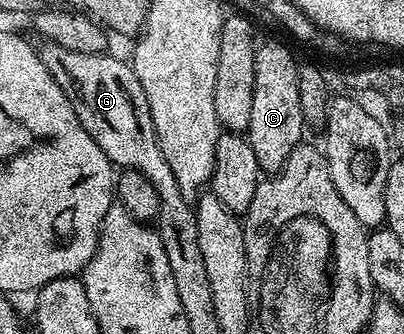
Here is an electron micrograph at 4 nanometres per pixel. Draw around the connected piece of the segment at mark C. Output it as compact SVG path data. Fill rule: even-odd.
M261 43L255 53L255 89L251 101L251 121L247 138L261 171L276 173L291 157L296 147L302 146L301 134L307 131L299 103L299 60L281 43Z

